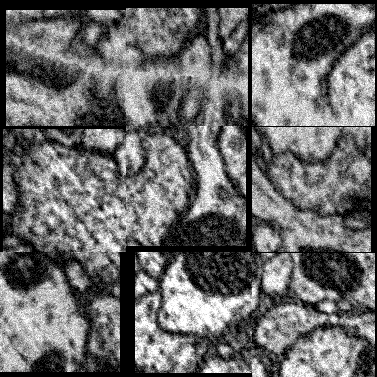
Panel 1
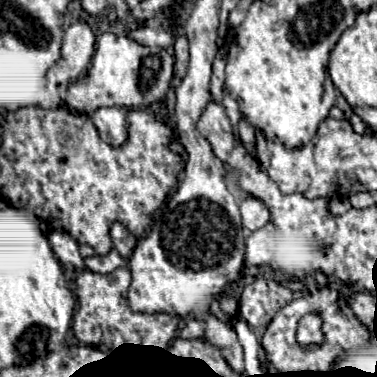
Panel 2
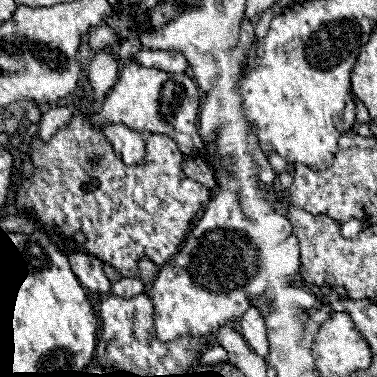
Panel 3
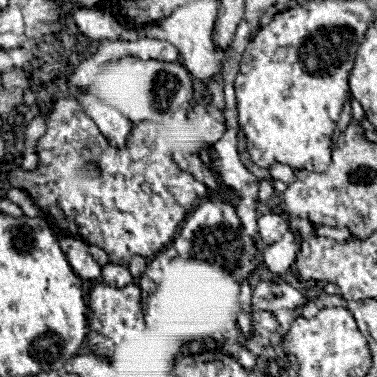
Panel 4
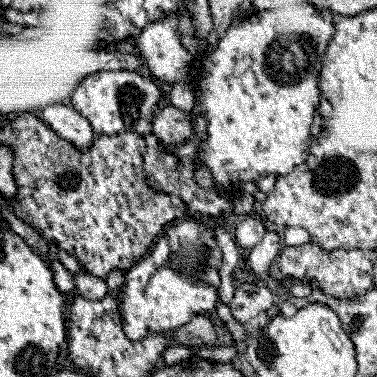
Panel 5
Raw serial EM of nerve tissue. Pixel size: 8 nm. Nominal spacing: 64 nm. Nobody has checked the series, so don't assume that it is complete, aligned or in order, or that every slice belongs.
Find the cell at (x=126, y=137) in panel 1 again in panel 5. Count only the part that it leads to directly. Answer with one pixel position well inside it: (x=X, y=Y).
(x=75, y=130)

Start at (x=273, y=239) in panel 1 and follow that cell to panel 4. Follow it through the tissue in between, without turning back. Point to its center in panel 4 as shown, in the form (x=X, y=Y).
(x=271, y=228)

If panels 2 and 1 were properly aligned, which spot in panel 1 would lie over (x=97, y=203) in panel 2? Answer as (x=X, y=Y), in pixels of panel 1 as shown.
(x=117, y=234)

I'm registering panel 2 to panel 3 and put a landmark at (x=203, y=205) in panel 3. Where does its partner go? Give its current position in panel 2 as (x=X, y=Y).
(x=179, y=180)

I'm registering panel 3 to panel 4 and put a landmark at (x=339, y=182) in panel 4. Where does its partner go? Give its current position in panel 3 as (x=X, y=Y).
(x=343, y=179)

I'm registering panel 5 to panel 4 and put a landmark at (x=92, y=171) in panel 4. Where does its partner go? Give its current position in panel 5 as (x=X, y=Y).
(x=67, y=186)

